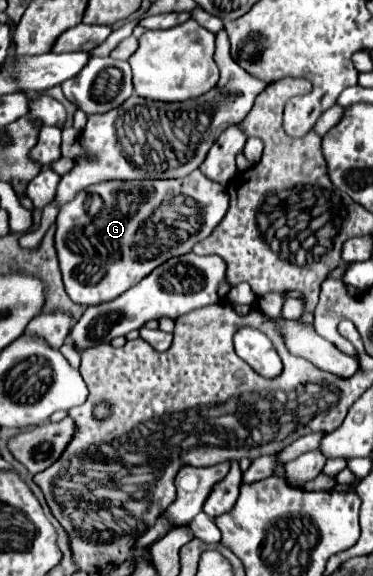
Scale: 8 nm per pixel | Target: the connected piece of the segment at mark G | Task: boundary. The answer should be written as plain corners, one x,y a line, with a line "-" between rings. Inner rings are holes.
198,169
194,173
190,173
188,177
184,179
144,179
144,181
106,181
106,183
98,183
94,187
88,187
84,191
80,191
76,195
74,201
66,203
60,213
58,213
58,219
56,219
56,251
58,251
58,259
60,259
60,269
62,269
62,279
64,279
64,285
66,285
66,293
70,295
70,299
78,305
84,305
84,307
90,307
90,305
100,305
100,303
106,303
106,301
112,301
116,297
120,297
124,291
128,291
130,287
134,287
140,279
144,279
152,269
156,269
158,265
162,265
164,261
168,261
170,257
180,257
184,253
190,253
192,247
196,243
200,243
202,239
206,239
214,227
224,219
228,211
228,193
226,193
226,187
216,183
216,181
210,181
206,175
202,175

